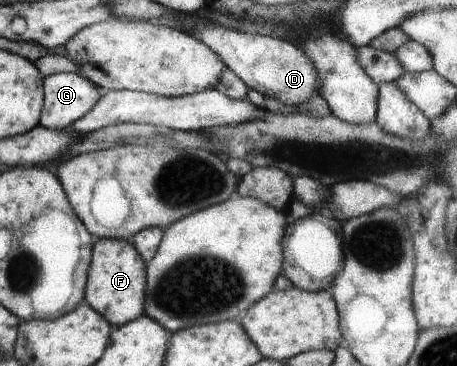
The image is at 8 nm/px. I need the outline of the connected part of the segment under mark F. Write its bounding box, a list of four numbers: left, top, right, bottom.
[84,238,146,327]

